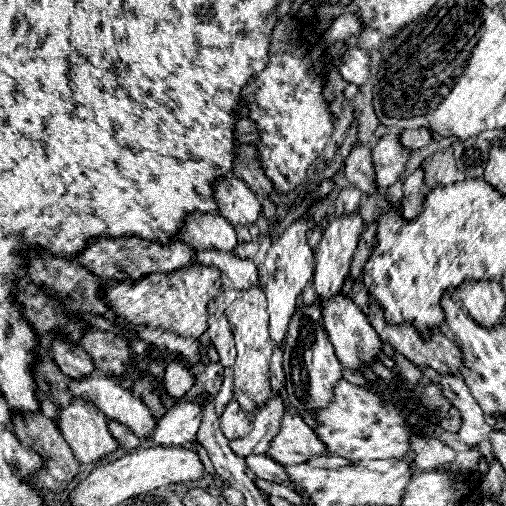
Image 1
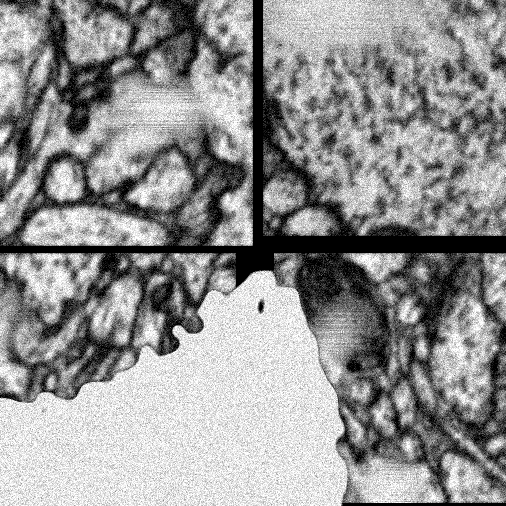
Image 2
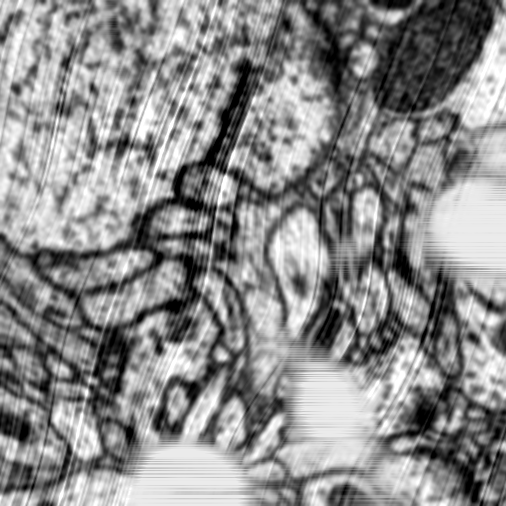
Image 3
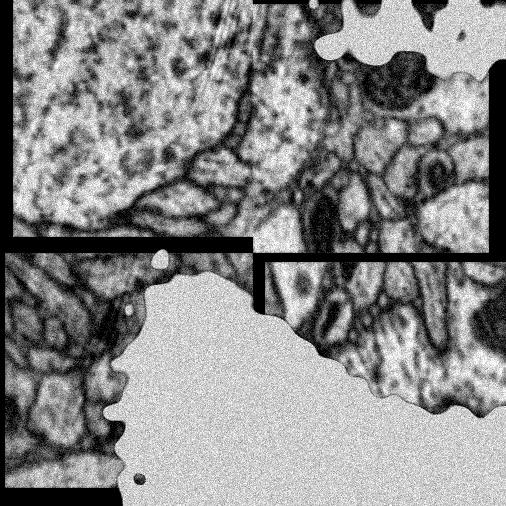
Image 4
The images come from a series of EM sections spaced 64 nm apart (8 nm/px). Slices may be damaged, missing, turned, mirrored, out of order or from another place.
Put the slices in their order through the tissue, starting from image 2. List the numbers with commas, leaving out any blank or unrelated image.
2, 1, 3, 4

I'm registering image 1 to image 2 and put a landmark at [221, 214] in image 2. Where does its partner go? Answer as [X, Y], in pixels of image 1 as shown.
[42, 475]

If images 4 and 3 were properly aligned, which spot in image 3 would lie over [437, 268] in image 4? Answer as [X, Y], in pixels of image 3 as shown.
[439, 276]

